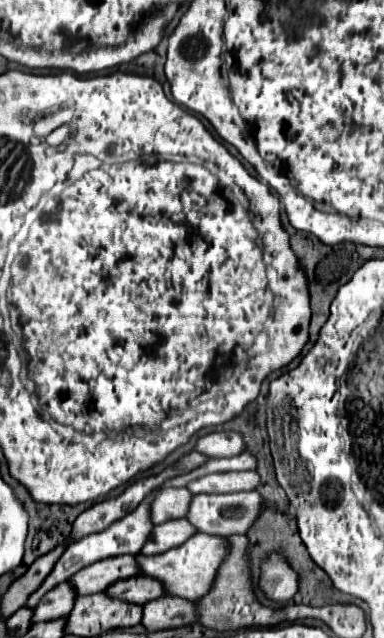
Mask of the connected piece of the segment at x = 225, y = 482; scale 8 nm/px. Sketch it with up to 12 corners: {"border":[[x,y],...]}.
{"border":[[257,471],[213,473],[191,481],[197,493],[253,491]]}

